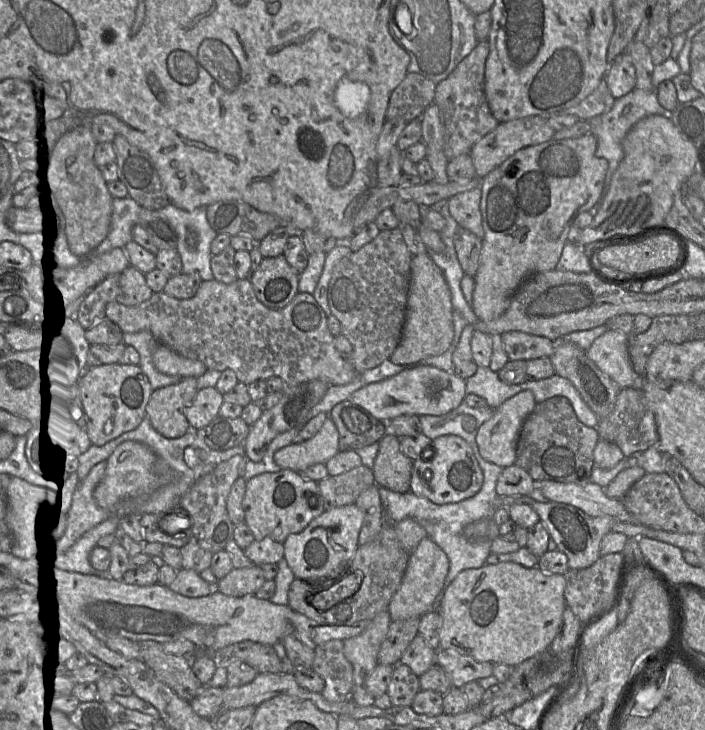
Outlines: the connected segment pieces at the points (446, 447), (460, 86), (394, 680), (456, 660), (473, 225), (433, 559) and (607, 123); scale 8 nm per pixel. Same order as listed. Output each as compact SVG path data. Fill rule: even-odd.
M443 435L432 441L433 451L425 459L413 460L410 492L441 505L474 496L482 487L483 473L470 445L461 437Z
M479 41L453 72L436 85L434 103L442 114L443 150L447 161L460 155L470 154L473 145L499 125L489 108L484 91L485 63L488 55L488 42Z
M397 663L386 694L393 706L411 707L415 695L421 690L419 677L408 666Z
M442 649L436 652L435 664L443 668L452 688L462 688L466 683L487 678L494 667L491 662L478 662L470 656Z
M479 186L453 195L447 200L447 206L449 214L459 227L469 230L483 240L481 196L482 191Z
M430 537L422 539L416 549L409 554L401 585L388 604L387 610L392 622L420 618L431 611L444 585L448 571L449 559L444 551Z
M634 89L621 98L616 99L612 109L609 112L589 120L590 132L597 138L597 149L595 155L598 158L606 159L609 163L609 168L606 174L602 191L602 197L597 202L597 204L589 211L593 216L595 216L601 208L604 197L610 189L612 177L624 158L622 140L624 139L626 134L639 120L646 116L663 115L670 118L671 112L672 111L667 111L659 104L655 90L644 91L640 89Z

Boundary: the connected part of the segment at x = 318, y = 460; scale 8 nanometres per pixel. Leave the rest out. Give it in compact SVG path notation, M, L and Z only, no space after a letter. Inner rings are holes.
M327 418L311 439L300 444L290 444L274 455L281 469L302 472L315 464L325 464L339 452L339 434L333 421Z

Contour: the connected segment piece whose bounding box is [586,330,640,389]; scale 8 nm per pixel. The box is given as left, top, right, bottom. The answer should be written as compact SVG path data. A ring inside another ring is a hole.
M607 330L586 350L587 356L620 389L637 387L640 376L634 371L628 353L629 335Z

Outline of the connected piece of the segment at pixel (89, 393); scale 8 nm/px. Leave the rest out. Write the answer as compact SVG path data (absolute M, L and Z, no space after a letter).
M114 363L88 368L79 385L79 396L91 443L98 446L104 445L138 427L146 417L146 406L152 392L151 384L139 365Z

